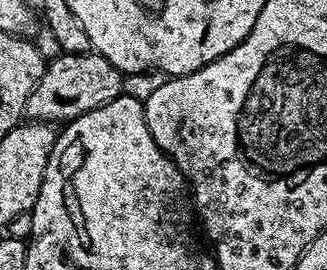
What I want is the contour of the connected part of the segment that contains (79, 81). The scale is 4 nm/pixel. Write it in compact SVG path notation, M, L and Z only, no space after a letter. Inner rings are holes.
M89 52L87 54L61 53L45 65L44 74L39 84L30 92L24 105L24 113L33 122L50 122L67 124L73 118L82 116L110 100L121 97L120 90L126 82L125 75L120 73L110 60L102 55Z

